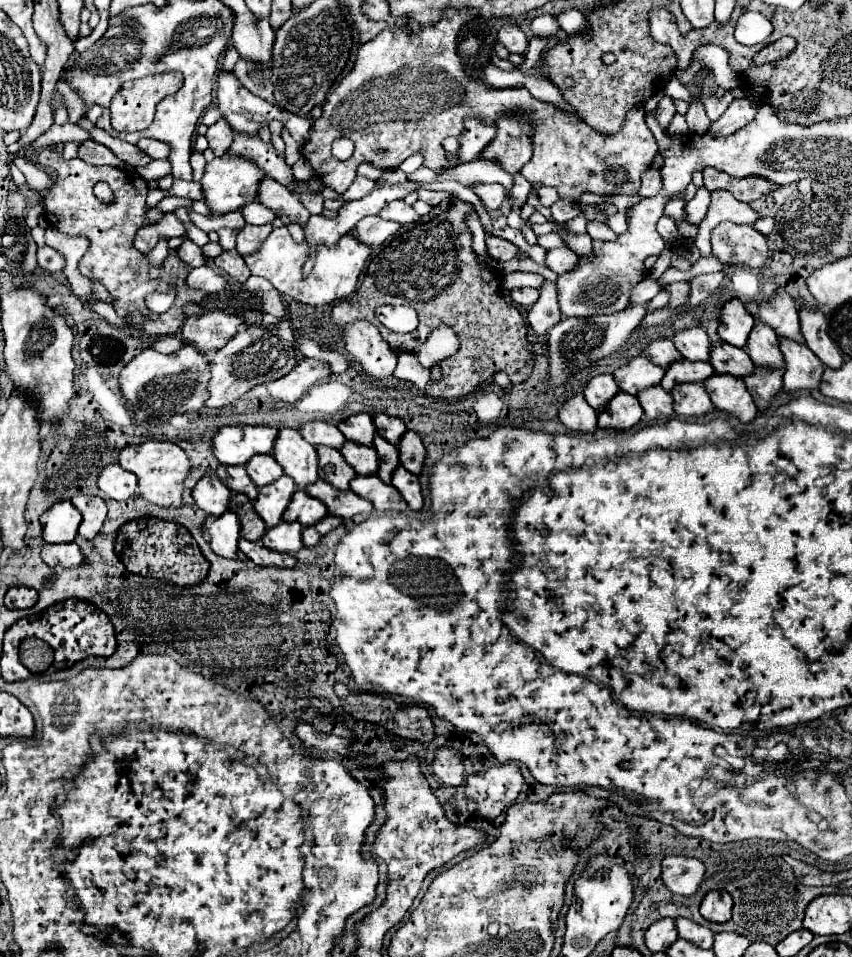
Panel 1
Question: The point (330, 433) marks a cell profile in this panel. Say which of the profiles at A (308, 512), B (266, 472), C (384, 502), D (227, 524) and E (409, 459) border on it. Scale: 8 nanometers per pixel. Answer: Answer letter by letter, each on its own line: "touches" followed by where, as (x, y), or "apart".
A: apart
B: apart
C: apart
D: apart
E: apart

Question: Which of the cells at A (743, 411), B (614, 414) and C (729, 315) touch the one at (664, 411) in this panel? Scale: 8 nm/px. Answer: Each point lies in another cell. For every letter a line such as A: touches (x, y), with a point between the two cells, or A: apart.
A: apart
B: touches (640, 406)
C: apart

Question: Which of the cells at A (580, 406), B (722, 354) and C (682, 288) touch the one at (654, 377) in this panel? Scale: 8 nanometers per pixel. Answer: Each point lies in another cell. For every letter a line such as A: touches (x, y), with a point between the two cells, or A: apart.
A: apart
B: apart
C: apart

